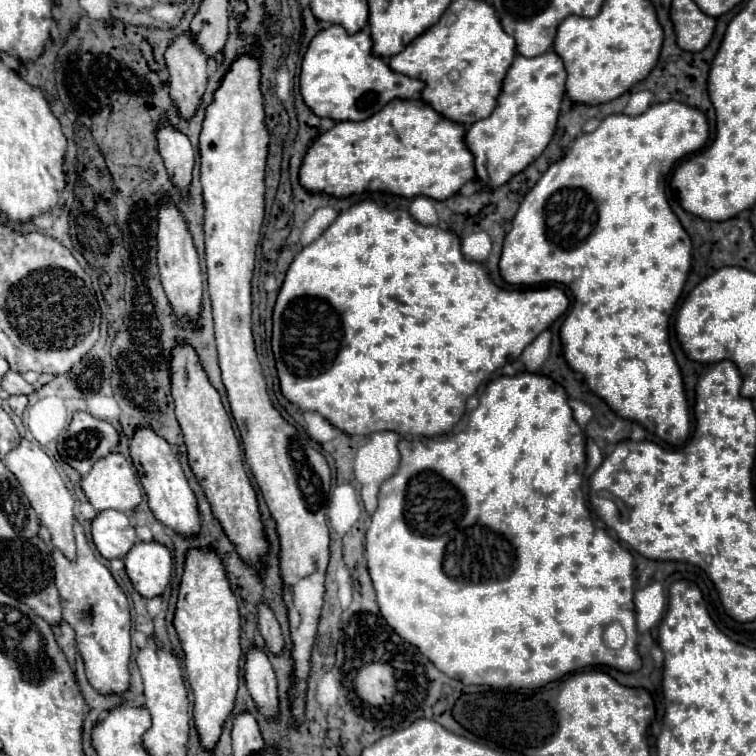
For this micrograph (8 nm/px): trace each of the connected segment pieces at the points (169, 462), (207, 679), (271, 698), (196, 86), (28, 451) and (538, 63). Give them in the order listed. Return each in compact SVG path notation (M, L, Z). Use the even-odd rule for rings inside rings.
M138 428L130 442L130 456L142 478L142 486L146 490L148 506L150 506L154 518L182 536L196 538L200 534L200 512L198 512L196 494L192 492L190 484L182 472L182 466L180 466L178 458L174 458L174 452L168 446L168 442L158 438L150 428Z
M190 550L188 552L184 576L180 582L180 592L178 592L174 626L176 626L178 638L180 638L182 648L184 648L186 674L188 674L188 682L190 682L192 692L194 692L194 724L196 724L196 732L200 736L200 748L206 752L212 752L220 740L224 722L228 720L230 712L234 710L236 692L238 692L240 658L242 658L238 602L230 590L230 582L226 578L224 566L222 566L222 562L214 550Z
M252 648L246 656L246 686L256 702L256 708L266 718L278 718L278 682L268 662L268 656L260 648Z
M190 34L178 36L166 50L170 72L170 96L182 120L190 120L208 86L208 58Z
M22 438L20 446L10 450L10 454L6 454L4 464L8 466L10 472L14 472L14 476L18 478L26 498L30 500L32 508L38 512L42 526L46 526L52 534L52 544L56 548L60 548L64 552L64 556L68 560L76 558L76 546L74 546L74 532L72 532L72 522L74 522L74 500L62 480L62 476L58 474L54 462L50 460L50 456L34 442Z
M554 50L534 58L520 54L514 58L498 106L488 118L474 122L466 132L466 144L476 158L476 176L480 182L498 188L544 152L554 136L560 104L566 96L566 68L562 64L562 58Z

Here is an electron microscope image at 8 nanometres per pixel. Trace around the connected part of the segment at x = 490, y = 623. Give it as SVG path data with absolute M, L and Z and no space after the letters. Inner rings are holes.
M520 372L514 376L492 378L478 398L476 410L470 412L466 428L444 440L426 438L410 440L402 438L400 444L400 468L380 486L378 510L372 514L370 528L366 532L366 560L368 570L378 594L378 606L384 620L406 642L420 648L420 652L438 666L446 676L462 680L464 684L488 684L494 688L533 690L546 686L566 674L582 668L608 664L622 672L632 672L642 666L642 658L636 650L636 618L634 618L634 566L632 554L612 538L604 528L594 528L590 510L584 500L582 480L586 470L586 444L584 432L572 416L566 390L548 376ZM618 622L626 630L626 644L620 650L612 650L604 644L604 630L608 624Z

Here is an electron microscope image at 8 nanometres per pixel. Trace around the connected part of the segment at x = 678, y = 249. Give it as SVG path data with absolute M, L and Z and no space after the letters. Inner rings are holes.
M668 100L668 102L660 102L650 106L650 110L646 110L640 116L626 116L626 114L610 114L606 116L598 130L592 134L582 134L572 148L554 164L550 164L550 168L542 174L542 178L536 182L536 186L526 194L526 198L522 200L514 220L512 220L512 228L504 238L504 248L502 248L502 258L500 258L500 274L508 284L540 284L540 282L560 282L564 286L568 286L574 294L574 306L570 310L570 314L566 316L562 328L560 328L560 336L562 336L562 344L564 344L564 358L570 364L572 370L582 372L586 378L586 384L600 396L606 400L606 404L618 412L622 418L634 420L638 424L642 424L648 432L656 434L658 438L662 438L664 442L672 444L672 446L684 446L684 442L688 440L690 434L690 412L688 412L688 402L686 402L686 394L684 394L684 382L682 382L682 372L676 364L674 352L670 348L668 342L668 322L670 322L670 314L682 294L684 282L688 278L688 270L692 264L692 240L686 234L686 230L682 228L680 220L676 218L676 214L672 212L668 200L666 200L666 178L672 172L674 164L678 160L682 160L684 156L698 152L708 140L708 120L706 114L698 108L692 108L688 104L676 102L676 100Z

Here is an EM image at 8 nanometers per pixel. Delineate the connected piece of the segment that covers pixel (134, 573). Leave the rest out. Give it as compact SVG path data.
M136 542L124 558L134 588L144 598L164 592L172 576L172 552L160 542Z

